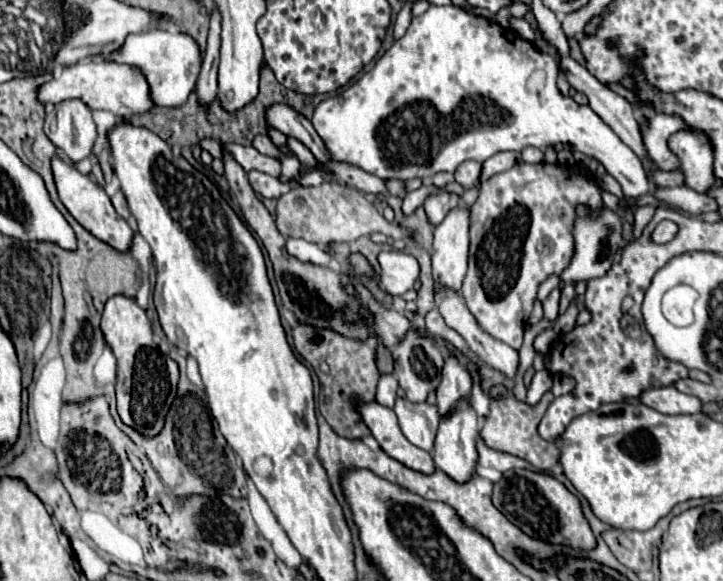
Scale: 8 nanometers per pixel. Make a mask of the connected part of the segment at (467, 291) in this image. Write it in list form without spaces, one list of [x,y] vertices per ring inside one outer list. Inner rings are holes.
[[[518,162],[510,170],[484,180],[480,184],[478,200],[470,210],[470,256],[462,296],[478,326],[482,326],[482,330],[486,330],[492,338],[516,350],[522,346],[524,326],[532,312],[538,286],[552,274],[560,276],[574,256],[572,228],[576,222],[576,208],[588,206],[590,214],[604,208],[602,188],[594,178],[586,178],[584,172],[584,166]]]

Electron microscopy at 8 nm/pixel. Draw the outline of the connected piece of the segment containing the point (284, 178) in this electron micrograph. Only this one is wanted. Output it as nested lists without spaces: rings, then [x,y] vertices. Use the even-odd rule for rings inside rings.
[[[284,154],[284,158],[280,162],[282,162],[282,174],[280,174],[278,180],[284,182],[284,184],[288,184],[288,182],[292,182],[298,176],[298,172],[302,170],[302,166],[300,166],[298,158],[292,156],[292,154]]]

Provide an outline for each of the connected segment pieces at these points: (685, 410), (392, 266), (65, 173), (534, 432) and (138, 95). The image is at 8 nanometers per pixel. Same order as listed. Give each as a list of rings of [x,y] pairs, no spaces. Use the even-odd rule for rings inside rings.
[[[674,386],[648,390],[640,398],[642,398],[642,402],[646,406],[650,406],[650,408],[662,412],[662,414],[670,414],[670,416],[676,416],[676,414],[696,414],[696,412],[702,410],[702,402],[696,396],[682,394]]]
[[[398,250],[380,252],[380,288],[392,296],[402,296],[406,290],[412,290],[414,282],[420,276],[420,264],[414,256]]]
[[[52,158],[52,172],[54,172],[54,180],[56,180],[60,200],[68,208],[68,212],[78,220],[78,224],[82,224],[86,230],[90,230],[98,240],[110,244],[114,250],[128,252],[130,246],[132,246],[134,230],[128,226],[128,222],[122,216],[118,216],[118,212],[114,210],[108,194],[98,184],[92,184],[92,180],[88,176],[70,168],[60,158]]]
[[[544,394],[542,400],[536,404],[536,406],[528,406],[526,402],[518,402],[514,396],[508,396],[508,398],[498,398],[498,400],[492,400],[490,402],[490,414],[486,418],[486,424],[484,428],[480,430],[480,436],[484,438],[484,442],[494,448],[494,450],[500,450],[500,452],[508,452],[508,454],[514,454],[518,458],[524,458],[528,460],[532,466],[536,466],[536,470],[540,472],[548,472],[552,466],[558,464],[560,460],[560,450],[556,448],[556,444],[552,442],[546,442],[540,438],[538,434],[538,422],[542,420],[546,408],[550,406],[552,402],[552,394]]]
[[[84,58],[76,66],[64,68],[62,78],[54,78],[46,82],[38,92],[40,102],[44,104],[58,104],[62,100],[78,98],[82,100],[90,110],[106,110],[112,112],[116,118],[130,118],[134,114],[146,114],[154,108],[154,102],[150,98],[150,86],[146,78],[142,78],[142,70],[136,66],[126,66],[110,60],[90,60]]]

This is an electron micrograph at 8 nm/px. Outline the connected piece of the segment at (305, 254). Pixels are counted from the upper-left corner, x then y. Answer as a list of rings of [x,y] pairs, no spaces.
[[[290,238],[286,242],[286,248],[292,256],[296,256],[300,262],[310,262],[310,264],[318,264],[318,266],[328,266],[328,262],[332,260],[332,256],[320,248],[314,242],[306,242],[306,240],[296,240]]]

